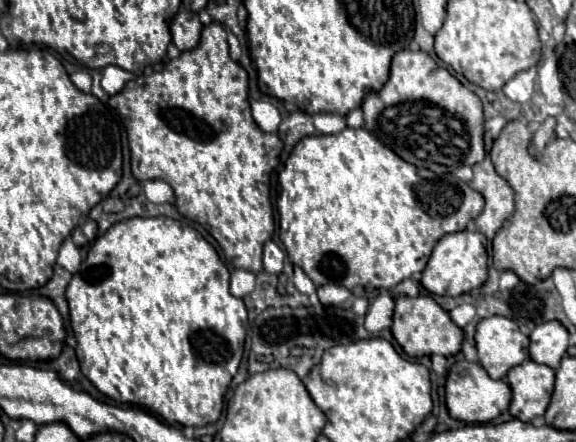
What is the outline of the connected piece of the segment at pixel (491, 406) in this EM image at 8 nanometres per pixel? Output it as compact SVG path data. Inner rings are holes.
M455 362L447 374L445 384L445 400L451 418L467 422L467 424L485 424L495 420L503 410L507 410L511 402L511 390L505 380L493 380L485 370L475 362Z

